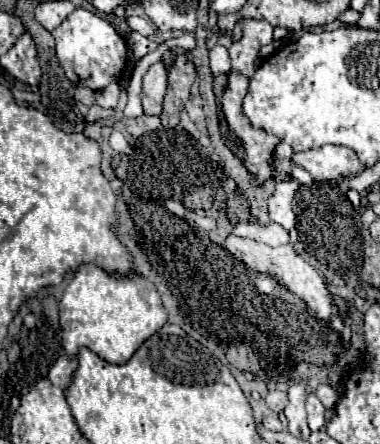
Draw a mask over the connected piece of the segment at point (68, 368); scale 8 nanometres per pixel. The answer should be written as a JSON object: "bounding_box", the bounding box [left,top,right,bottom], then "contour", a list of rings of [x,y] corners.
{"bounding_box":[48,355,76,389],"contour":[[[62,355],[48,371],[48,379],[60,387],[60,389],[66,389],[68,383],[70,383],[70,377],[76,369],[76,359],[74,357],[68,357],[68,355]]]}

